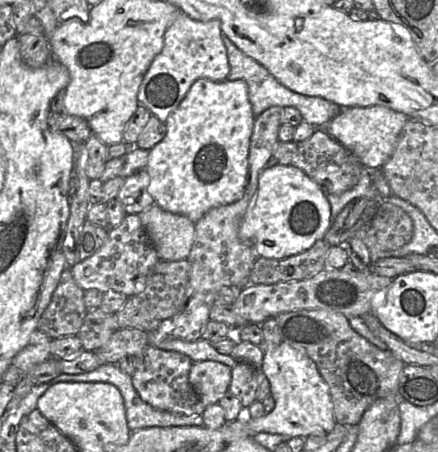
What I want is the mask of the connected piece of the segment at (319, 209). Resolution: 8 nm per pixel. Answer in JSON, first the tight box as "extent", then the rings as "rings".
{"extent":[238,164,330,259],"rings":[[[276,164],[261,172],[257,192],[240,223],[238,236],[244,242],[252,242],[258,257],[283,259],[309,249],[317,240],[324,238],[330,226],[330,204],[322,188],[299,168]]]}

